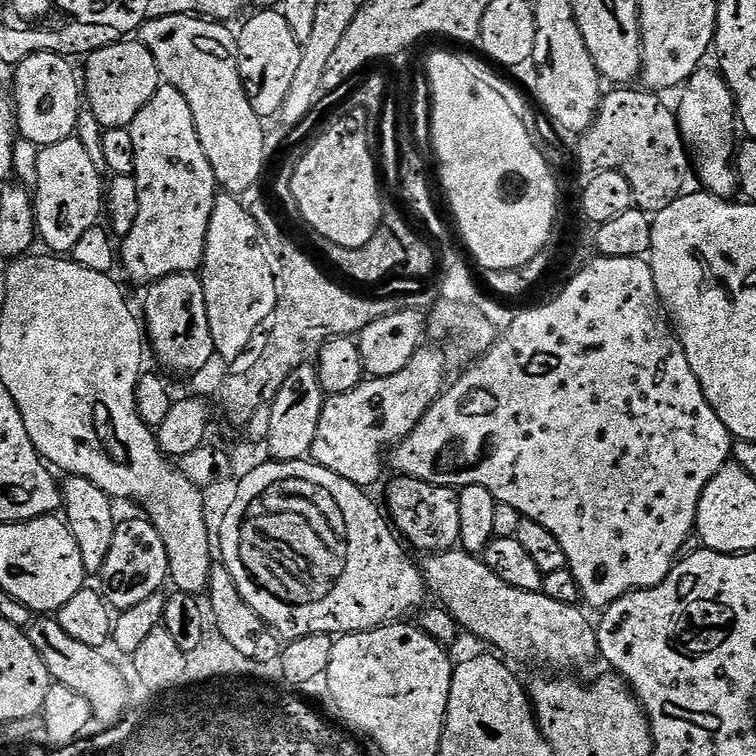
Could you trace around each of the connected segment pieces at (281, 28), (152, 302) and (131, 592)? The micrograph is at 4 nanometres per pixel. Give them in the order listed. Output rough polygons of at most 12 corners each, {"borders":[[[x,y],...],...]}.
{"borders":[[[283,11],[238,28],[238,70],[254,114],[283,109],[302,45]],[[183,272],[147,289],[142,324],[172,372],[216,356],[204,282]],[[146,518],[121,519],[98,574],[113,609],[169,579],[166,546]]]}

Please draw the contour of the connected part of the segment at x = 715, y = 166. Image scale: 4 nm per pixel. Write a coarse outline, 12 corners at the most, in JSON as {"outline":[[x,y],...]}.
{"outline":[[702,66],[675,109],[694,176],[737,195],[736,97]]}

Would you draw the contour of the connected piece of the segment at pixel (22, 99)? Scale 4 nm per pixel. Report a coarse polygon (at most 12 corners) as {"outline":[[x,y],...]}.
{"outline":[[40,52],[13,71],[17,131],[39,148],[75,133],[77,69]]}

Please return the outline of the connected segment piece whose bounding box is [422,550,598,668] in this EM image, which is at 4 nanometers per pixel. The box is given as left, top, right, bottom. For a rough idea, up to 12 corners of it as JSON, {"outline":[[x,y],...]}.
{"outline":[[463,550],[422,560],[464,632],[540,664],[597,659],[575,604],[506,586]]}

